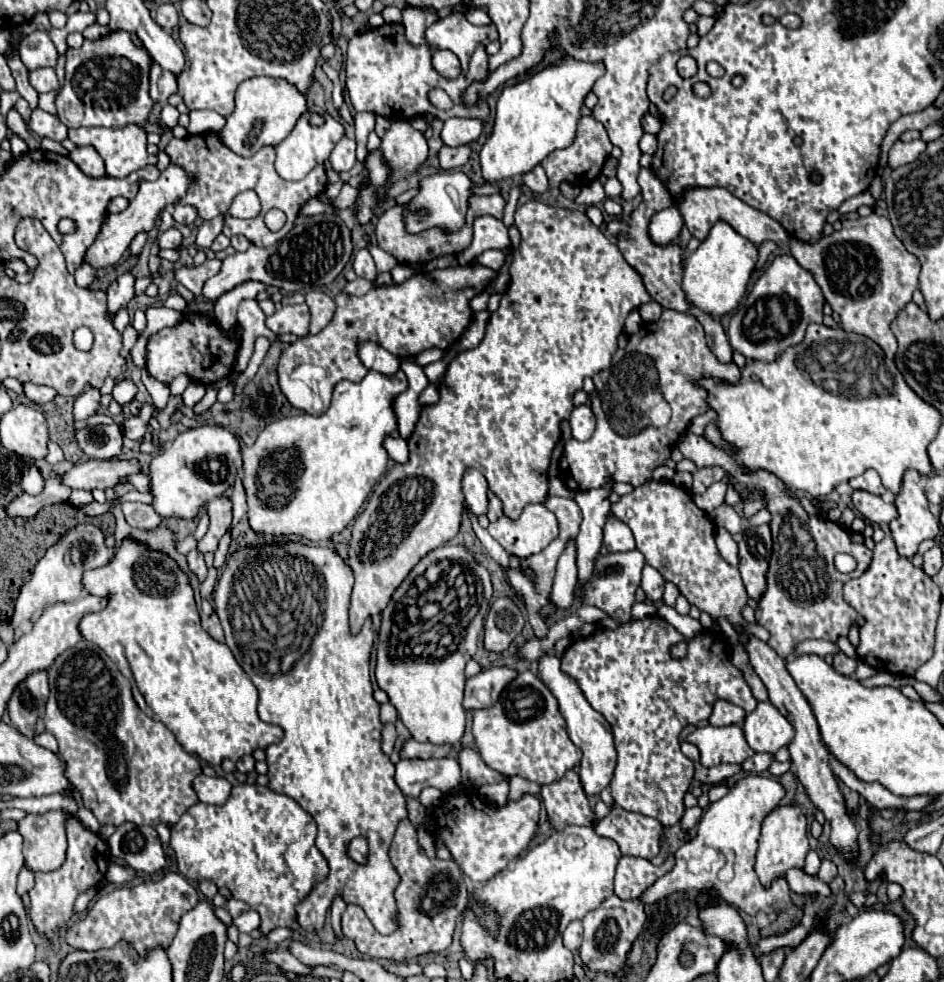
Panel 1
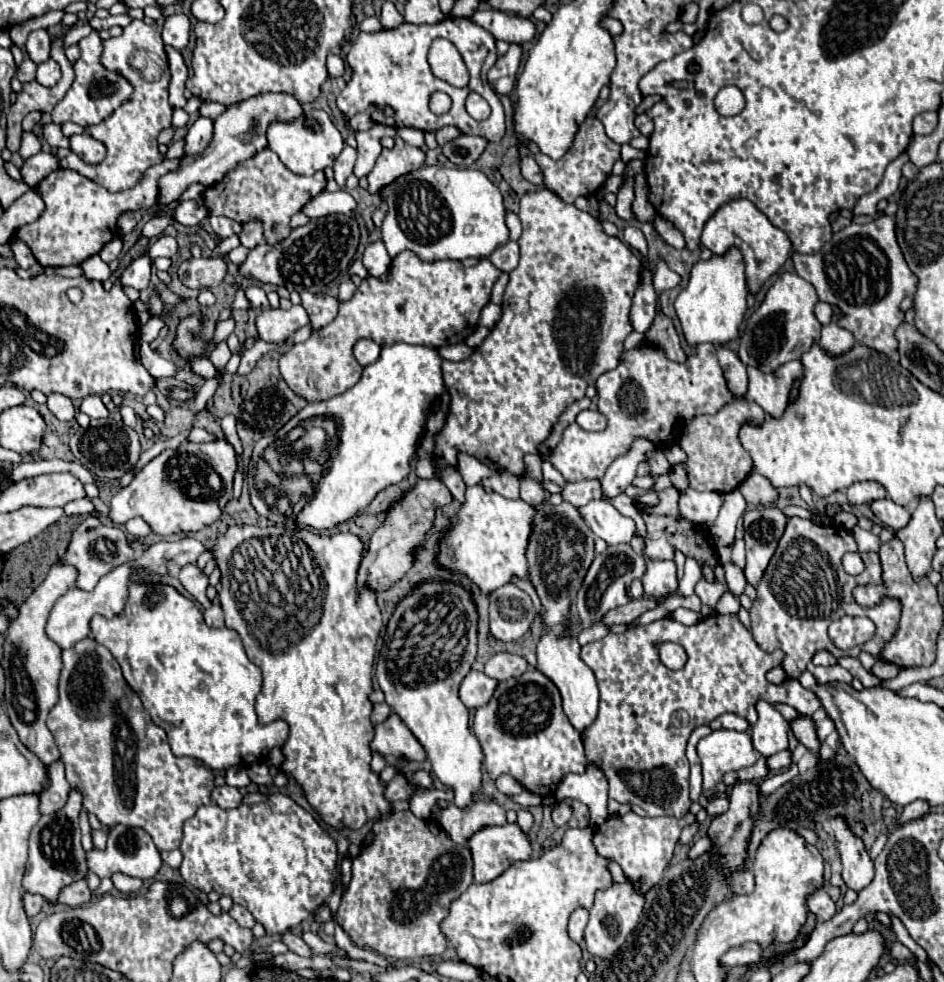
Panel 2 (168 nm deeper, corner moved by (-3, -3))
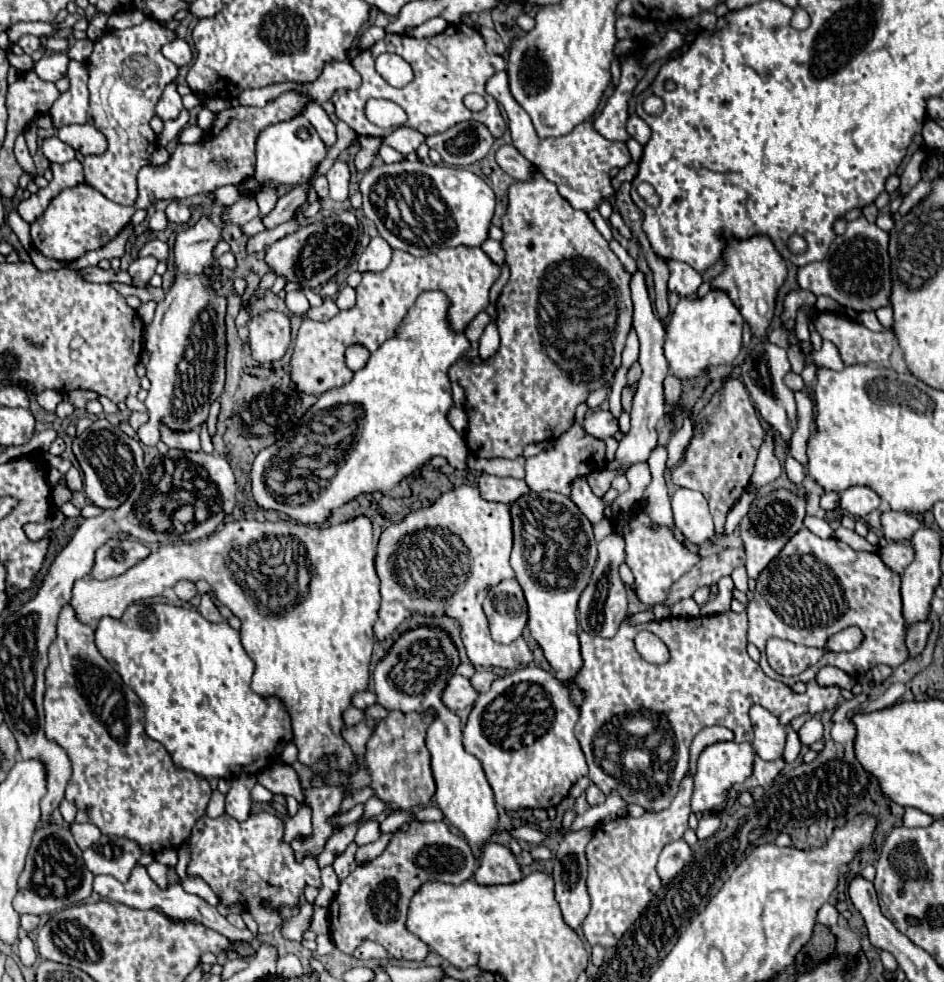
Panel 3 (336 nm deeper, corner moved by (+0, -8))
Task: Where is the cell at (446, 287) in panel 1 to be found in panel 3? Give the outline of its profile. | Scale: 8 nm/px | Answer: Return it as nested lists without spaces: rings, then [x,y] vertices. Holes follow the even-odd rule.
[[[441,248],[439,252],[421,258],[403,250],[393,250],[393,260],[383,272],[363,272],[363,280],[357,286],[357,304],[351,310],[341,310],[327,322],[303,318],[291,358],[291,378],[301,392],[313,396],[321,396],[331,388],[347,384],[353,378],[353,372],[345,364],[345,348],[361,344],[371,353],[377,350],[385,340],[395,336],[403,316],[425,290],[441,290],[447,294],[451,302],[451,326],[453,330],[463,332],[467,324],[487,308],[489,290],[497,278],[499,266],[481,248]]]

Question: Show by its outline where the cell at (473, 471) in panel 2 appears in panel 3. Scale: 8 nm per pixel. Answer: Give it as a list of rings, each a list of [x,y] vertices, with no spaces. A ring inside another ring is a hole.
[[[439,290],[423,292],[413,308],[405,314],[393,338],[381,344],[369,358],[367,366],[353,374],[353,380],[319,396],[309,412],[321,412],[341,404],[361,404],[363,418],[353,450],[345,456],[337,474],[327,482],[315,500],[296,506],[277,502],[265,484],[265,472],[280,450],[279,443],[264,448],[256,456],[251,470],[253,496],[261,508],[273,508],[303,524],[321,524],[333,508],[347,504],[365,492],[389,492],[403,478],[427,464],[433,456],[445,456],[451,466],[463,470],[467,448],[463,438],[447,420],[453,408],[449,368],[467,354],[471,342],[463,332],[449,328],[449,300]]]

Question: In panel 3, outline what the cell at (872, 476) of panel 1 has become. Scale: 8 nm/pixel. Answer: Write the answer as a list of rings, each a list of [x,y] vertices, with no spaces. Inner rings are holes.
[[[851,486],[839,494],[839,506],[853,514],[855,518],[863,518],[869,512],[877,510],[881,498],[867,486]]]

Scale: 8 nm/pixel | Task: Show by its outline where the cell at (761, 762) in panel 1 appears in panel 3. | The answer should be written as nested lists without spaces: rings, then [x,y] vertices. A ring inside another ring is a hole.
[[[787,728],[787,746],[785,746],[785,762],[793,762],[801,752],[801,740],[799,740],[799,734],[791,728]]]

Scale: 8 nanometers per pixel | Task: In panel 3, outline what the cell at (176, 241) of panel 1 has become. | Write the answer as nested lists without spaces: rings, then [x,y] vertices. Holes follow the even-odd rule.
[[[149,240],[141,250],[139,250],[139,258],[143,256],[155,256],[159,260],[167,260],[167,254],[169,254],[169,246],[161,240]]]

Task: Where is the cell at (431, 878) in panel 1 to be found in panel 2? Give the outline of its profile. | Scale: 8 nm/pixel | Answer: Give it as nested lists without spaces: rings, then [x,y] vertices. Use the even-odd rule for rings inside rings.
[[[398,811],[384,821],[376,821],[370,829],[372,841],[360,843],[360,853],[352,861],[352,881],[342,895],[336,913],[338,925],[360,947],[368,947],[386,959],[416,959],[442,955],[446,951],[446,935],[442,935],[442,919],[450,911],[450,903],[474,883],[472,857],[466,845],[456,845],[444,829],[434,821],[422,821],[412,811]]]

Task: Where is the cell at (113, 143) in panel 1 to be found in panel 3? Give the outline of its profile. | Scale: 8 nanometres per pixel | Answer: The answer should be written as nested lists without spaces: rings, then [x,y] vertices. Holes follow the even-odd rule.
[[[145,18],[143,24],[139,26],[131,26],[125,30],[107,30],[93,46],[93,52],[89,56],[89,60],[85,62],[87,70],[89,70],[89,94],[91,94],[91,116],[95,126],[105,134],[109,148],[107,152],[103,152],[101,156],[85,156],[83,158],[83,168],[85,168],[85,182],[89,186],[93,186],[95,190],[99,190],[103,196],[107,196],[109,200],[123,204],[123,206],[131,206],[137,200],[137,172],[151,164],[151,154],[157,148],[157,136],[149,126],[149,120],[155,116],[155,104],[159,100],[159,96],[163,94],[163,88],[173,82],[177,78],[177,66],[167,60],[161,54],[161,46],[175,40],[177,34],[173,30],[169,30],[167,26],[159,24],[157,20]],[[131,56],[145,56],[147,60],[151,60],[151,64],[157,66],[157,74],[147,76],[143,80],[139,80],[139,86],[131,86],[131,82],[125,80],[123,76],[123,68],[125,68],[125,60]]]

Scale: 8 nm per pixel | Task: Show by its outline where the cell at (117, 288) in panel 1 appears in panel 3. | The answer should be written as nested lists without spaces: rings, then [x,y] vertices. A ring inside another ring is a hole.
[[[147,256],[147,258],[137,258],[131,266],[129,266],[129,274],[133,276],[135,284],[137,286],[143,286],[151,280],[151,276],[155,274],[155,266],[159,264],[159,260],[155,260],[153,256]]]

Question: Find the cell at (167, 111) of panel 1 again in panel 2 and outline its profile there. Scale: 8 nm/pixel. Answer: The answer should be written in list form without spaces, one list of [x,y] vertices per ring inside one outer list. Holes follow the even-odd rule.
[[[166,47],[166,57],[168,57],[168,69],[170,69],[170,105],[174,109],[182,109],[186,105],[184,99],[184,83],[188,79],[188,67],[182,59],[180,51],[174,51],[174,47]]]

